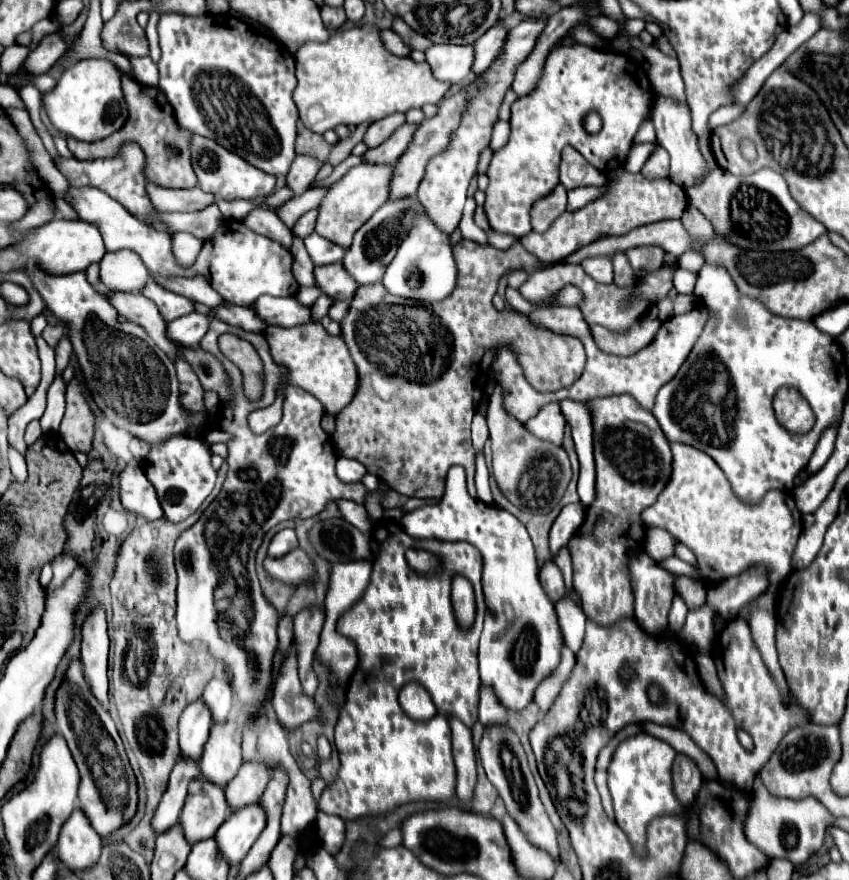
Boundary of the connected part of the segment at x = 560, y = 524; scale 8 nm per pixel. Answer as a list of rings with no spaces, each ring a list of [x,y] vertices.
[[[581,502],[574,505],[566,505],[560,515],[556,517],[549,533],[549,547],[552,555],[556,555],[556,549],[564,547],[566,543],[576,535],[584,521],[586,509]]]

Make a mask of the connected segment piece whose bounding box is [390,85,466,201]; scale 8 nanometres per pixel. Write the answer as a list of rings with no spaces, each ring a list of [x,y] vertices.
[[[462,85],[454,95],[446,97],[438,107],[438,115],[432,119],[426,119],[418,127],[418,131],[412,137],[412,143],[408,145],[408,149],[402,153],[402,157],[394,165],[392,179],[390,179],[390,201],[398,201],[404,197],[416,195],[416,189],[420,185],[420,179],[424,177],[424,167],[426,167],[428,159],[432,155],[436,155],[436,151],[442,151],[446,147],[448,135],[452,133],[452,129],[456,129],[456,123],[460,119],[460,111],[464,111],[464,91],[466,91],[466,85]]]

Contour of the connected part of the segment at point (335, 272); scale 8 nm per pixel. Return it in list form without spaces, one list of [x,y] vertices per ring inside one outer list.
[[[332,263],[324,267],[314,269],[316,285],[324,295],[328,295],[332,301],[346,301],[352,299],[356,291],[356,281],[344,271],[342,263]]]

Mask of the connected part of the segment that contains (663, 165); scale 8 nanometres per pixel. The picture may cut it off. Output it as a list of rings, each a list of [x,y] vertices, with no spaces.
[[[658,147],[652,157],[648,157],[648,161],[644,163],[642,171],[640,171],[644,177],[648,179],[662,179],[662,177],[668,177],[670,175],[670,155],[664,147]]]

